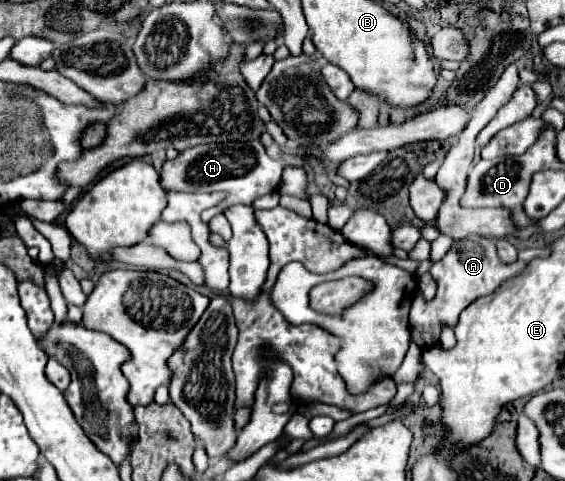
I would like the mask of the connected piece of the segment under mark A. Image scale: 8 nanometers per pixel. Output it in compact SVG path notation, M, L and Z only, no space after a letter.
M468 236L464 240L460 240L458 244L454 244L446 256L438 262L432 264L430 274L434 276L438 290L434 300L424 302L422 294L418 294L412 300L412 310L410 310L410 326L412 326L412 338L420 348L428 348L434 346L434 342L440 336L440 328L442 324L454 328L458 322L460 312L474 302L478 296L486 296L488 292L494 292L498 288L498 284L506 282L508 278L518 274L518 266L516 264L504 264L498 258L496 252L496 244L490 238L482 238L482 236Z

